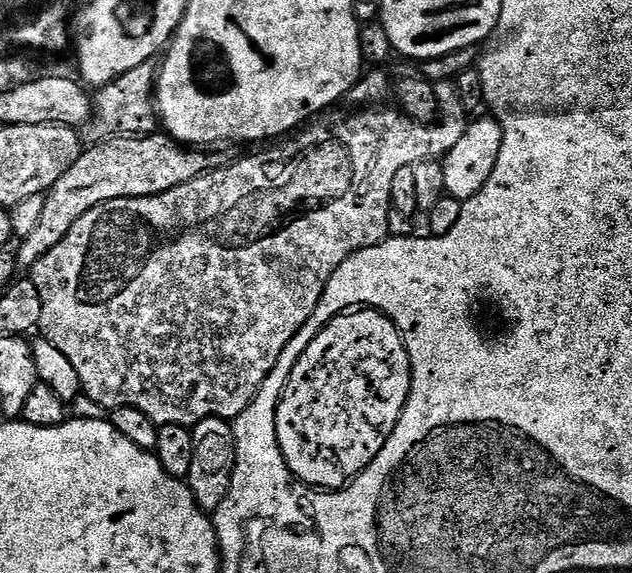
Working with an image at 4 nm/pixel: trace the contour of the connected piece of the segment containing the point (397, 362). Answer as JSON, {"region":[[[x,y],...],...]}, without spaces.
{"region":[[[356,308],[346,314],[338,314],[326,328],[305,348],[305,356],[297,360],[297,368],[289,376],[289,384],[279,401],[277,408],[277,440],[281,444],[281,452],[287,461],[287,467],[291,473],[305,483],[306,486],[314,486],[321,490],[342,490],[357,475],[363,473],[363,469],[372,462],[381,452],[385,441],[385,426],[383,430],[383,418],[394,420],[401,416],[405,408],[408,396],[411,395],[411,362],[406,355],[407,349],[399,330],[391,323],[391,319],[380,314],[378,310],[370,308]]]}

